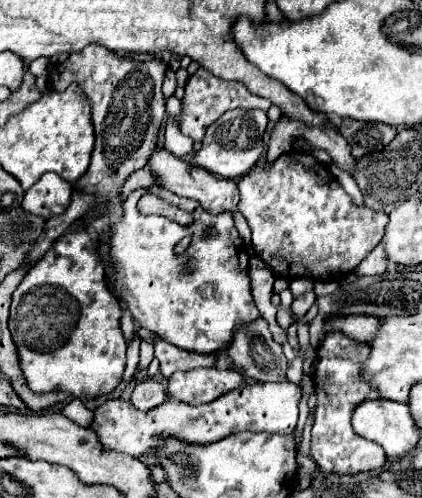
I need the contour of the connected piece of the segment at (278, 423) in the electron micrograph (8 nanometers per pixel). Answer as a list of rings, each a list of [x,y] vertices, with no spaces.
[[[267,382],[267,384],[249,384],[219,396],[211,404],[191,406],[185,402],[167,400],[147,412],[139,412],[129,400],[107,400],[93,412],[93,424],[89,426],[103,446],[103,450],[127,454],[141,458],[157,450],[159,442],[167,438],[177,438],[189,444],[211,444],[233,432],[251,430],[251,432],[275,432],[275,434],[293,434],[297,424],[297,404],[301,390],[291,382]]]

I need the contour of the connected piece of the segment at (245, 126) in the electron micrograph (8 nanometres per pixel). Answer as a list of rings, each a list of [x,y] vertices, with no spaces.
[[[227,110],[219,120],[215,120],[203,138],[201,150],[193,156],[191,164],[209,170],[211,174],[223,178],[241,178],[251,168],[257,166],[259,158],[265,152],[263,132],[267,126],[267,114],[263,110]]]

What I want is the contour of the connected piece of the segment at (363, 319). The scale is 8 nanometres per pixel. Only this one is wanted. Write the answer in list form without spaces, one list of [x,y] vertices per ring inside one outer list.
[[[345,316],[345,318],[335,318],[331,322],[325,322],[325,328],[327,332],[341,330],[359,342],[371,342],[377,336],[377,330],[381,328],[381,320],[373,316]]]

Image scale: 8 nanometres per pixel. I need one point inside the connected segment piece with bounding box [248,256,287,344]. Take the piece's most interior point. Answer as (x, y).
(262, 281)

